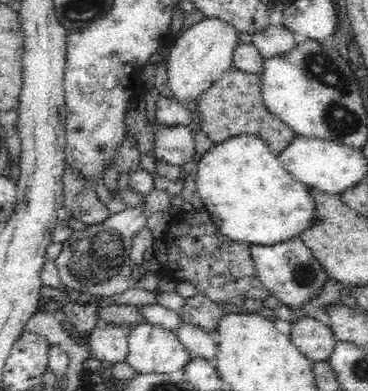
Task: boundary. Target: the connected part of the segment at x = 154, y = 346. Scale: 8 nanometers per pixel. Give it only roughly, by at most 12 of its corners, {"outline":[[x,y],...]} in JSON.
{"outline":[[145,322],[131,329],[126,362],[171,375],[191,362],[177,332]]}

